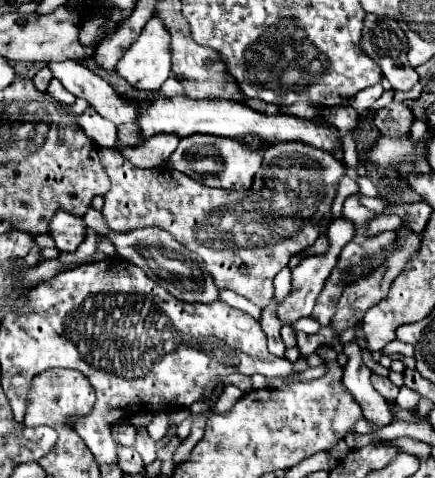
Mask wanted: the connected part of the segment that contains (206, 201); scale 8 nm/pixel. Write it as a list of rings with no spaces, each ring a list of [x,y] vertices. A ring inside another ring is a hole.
[[[302,143],[270,145],[264,151],[266,167],[261,168],[256,174],[256,179],[262,181],[265,179],[266,191],[254,191],[257,188],[256,181],[253,183],[252,189],[248,191],[248,235],[246,235],[246,229],[242,229],[242,223],[238,221],[234,211],[226,209],[228,203],[242,201],[246,197],[246,193],[242,193],[242,191],[230,193],[224,189],[206,187],[200,181],[190,179],[188,175],[184,175],[168,165],[160,165],[156,169],[138,169],[128,159],[124,159],[118,149],[98,149],[98,153],[100,153],[102,167],[106,169],[106,175],[112,183],[110,191],[104,195],[104,209],[102,209],[102,215],[106,217],[106,225],[110,229],[114,229],[116,233],[128,233],[128,231],[152,227],[152,225],[166,229],[178,243],[182,243],[186,249],[190,249],[202,257],[204,267],[214,277],[214,283],[218,285],[218,289],[230,289],[230,291],[246,297],[260,309],[266,309],[266,305],[274,297],[274,277],[278,275],[278,271],[288,265],[292,255],[304,251],[318,239],[318,227],[320,227],[322,215],[326,209],[332,207],[332,199],[336,197],[336,191],[338,191],[338,181],[346,175],[346,167],[340,161],[336,161],[332,157],[332,153],[326,153],[326,175],[324,175],[326,179],[318,179],[322,175],[324,167],[320,167],[320,161],[312,161],[312,149],[308,145],[302,145]],[[258,233],[264,235],[264,247],[252,247],[252,243],[256,243]]]

